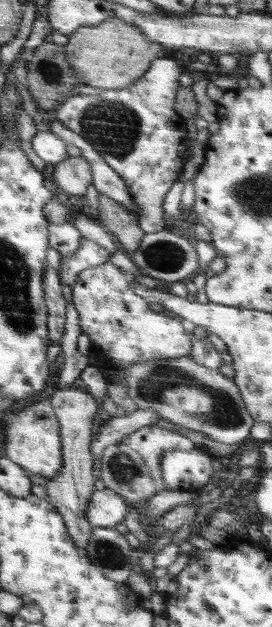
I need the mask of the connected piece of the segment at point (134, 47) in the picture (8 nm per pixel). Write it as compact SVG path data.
M108 20L90 27L80 27L68 36L66 57L80 82L106 90L126 88L146 74L156 58L166 56L166 47L149 39L134 24Z

